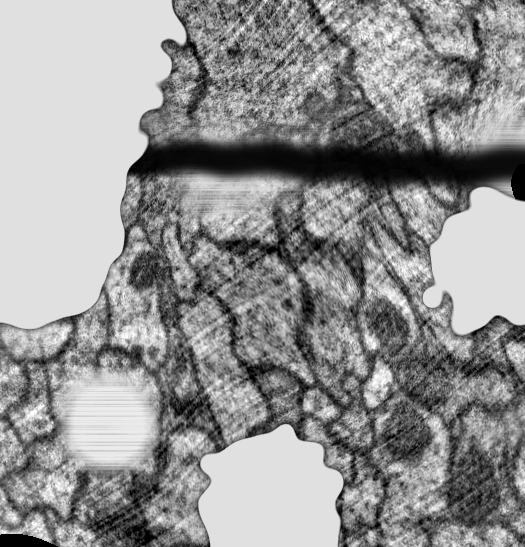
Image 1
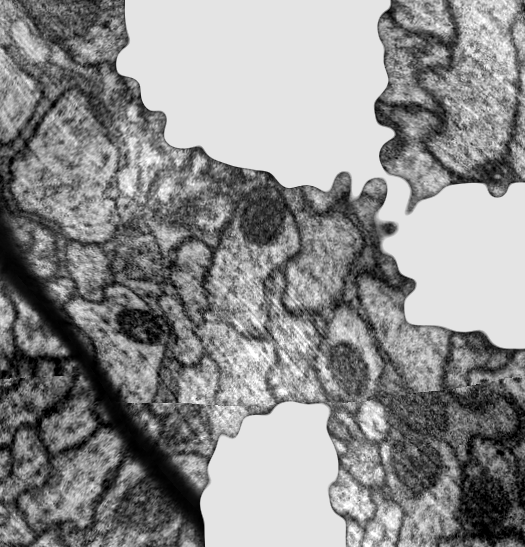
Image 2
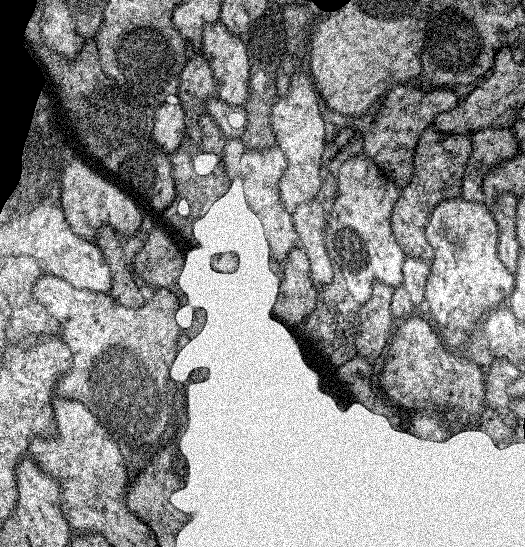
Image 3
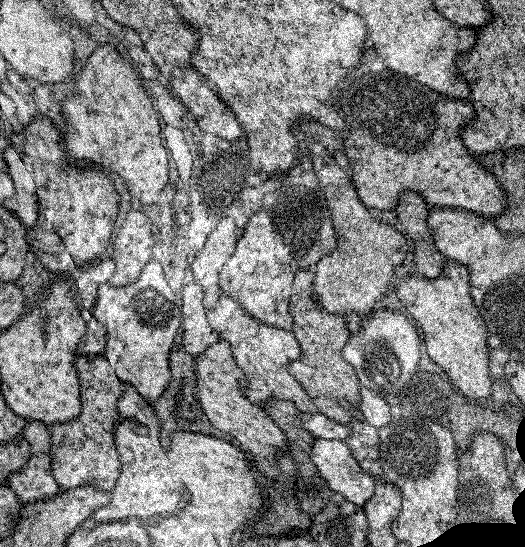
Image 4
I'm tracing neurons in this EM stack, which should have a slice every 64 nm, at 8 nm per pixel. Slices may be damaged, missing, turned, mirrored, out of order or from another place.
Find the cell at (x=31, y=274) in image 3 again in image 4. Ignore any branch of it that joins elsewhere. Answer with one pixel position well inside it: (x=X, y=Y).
(x=524, y=212)

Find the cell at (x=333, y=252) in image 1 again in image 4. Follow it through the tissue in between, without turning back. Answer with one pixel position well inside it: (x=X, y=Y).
(x=329, y=380)

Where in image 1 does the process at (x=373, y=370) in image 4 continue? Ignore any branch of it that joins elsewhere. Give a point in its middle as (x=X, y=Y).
(x=390, y=321)

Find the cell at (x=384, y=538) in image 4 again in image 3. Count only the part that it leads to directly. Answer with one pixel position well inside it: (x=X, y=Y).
(x=204, y=5)

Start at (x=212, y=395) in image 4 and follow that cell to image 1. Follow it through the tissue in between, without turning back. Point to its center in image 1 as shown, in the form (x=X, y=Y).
(x=238, y=408)

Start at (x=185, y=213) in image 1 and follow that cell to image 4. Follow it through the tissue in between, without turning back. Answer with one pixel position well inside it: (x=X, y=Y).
(x=220, y=245)

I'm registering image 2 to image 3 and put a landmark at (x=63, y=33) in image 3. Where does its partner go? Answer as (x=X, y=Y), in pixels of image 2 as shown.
(x=494, y=465)

